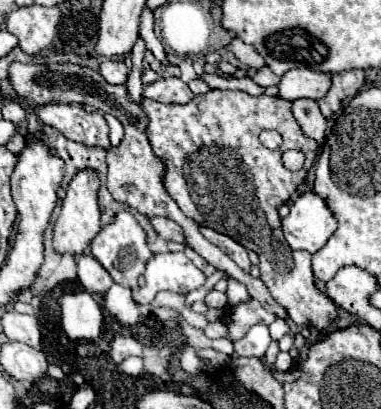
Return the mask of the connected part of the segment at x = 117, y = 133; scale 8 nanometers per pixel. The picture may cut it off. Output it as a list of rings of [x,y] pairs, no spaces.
[[[104,115],[104,117],[108,121],[108,125],[110,125],[110,143],[112,143],[112,147],[118,147],[122,137],[124,137],[124,127],[116,117],[112,117],[112,115]]]

